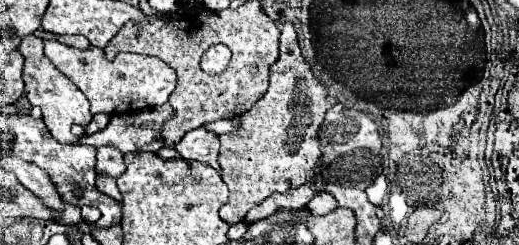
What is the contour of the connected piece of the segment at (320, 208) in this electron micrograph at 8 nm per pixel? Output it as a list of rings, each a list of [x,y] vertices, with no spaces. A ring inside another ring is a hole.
[[[317,193],[317,195],[307,203],[307,207],[309,207],[309,211],[311,211],[313,215],[325,215],[325,213],[337,209],[337,201],[335,201],[329,193]]]

